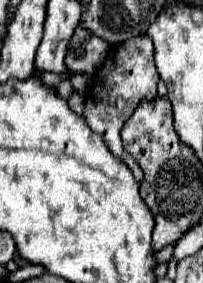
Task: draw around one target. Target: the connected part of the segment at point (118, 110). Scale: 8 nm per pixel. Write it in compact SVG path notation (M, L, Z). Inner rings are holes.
M139 35L139 37L127 39L125 43L113 47L109 51L103 67L91 77L91 85L89 85L89 93L87 93L87 101L85 101L83 119L95 133L99 133L103 137L109 151L115 157L125 161L125 165L131 169L131 173L137 181L143 179L143 171L137 165L137 161L123 149L119 131L121 131L123 123L133 115L133 111L137 109L137 105L141 101L157 97L157 81L159 81L159 73L155 69L155 61L153 61L151 37Z

